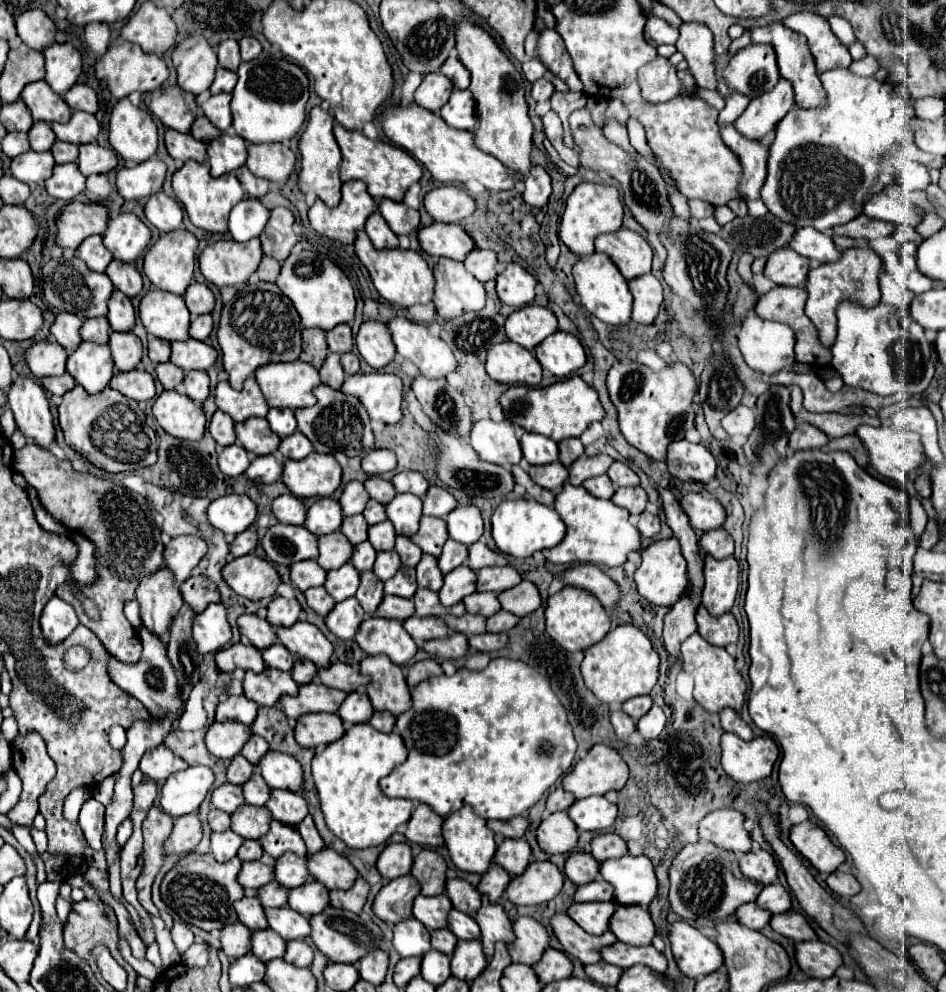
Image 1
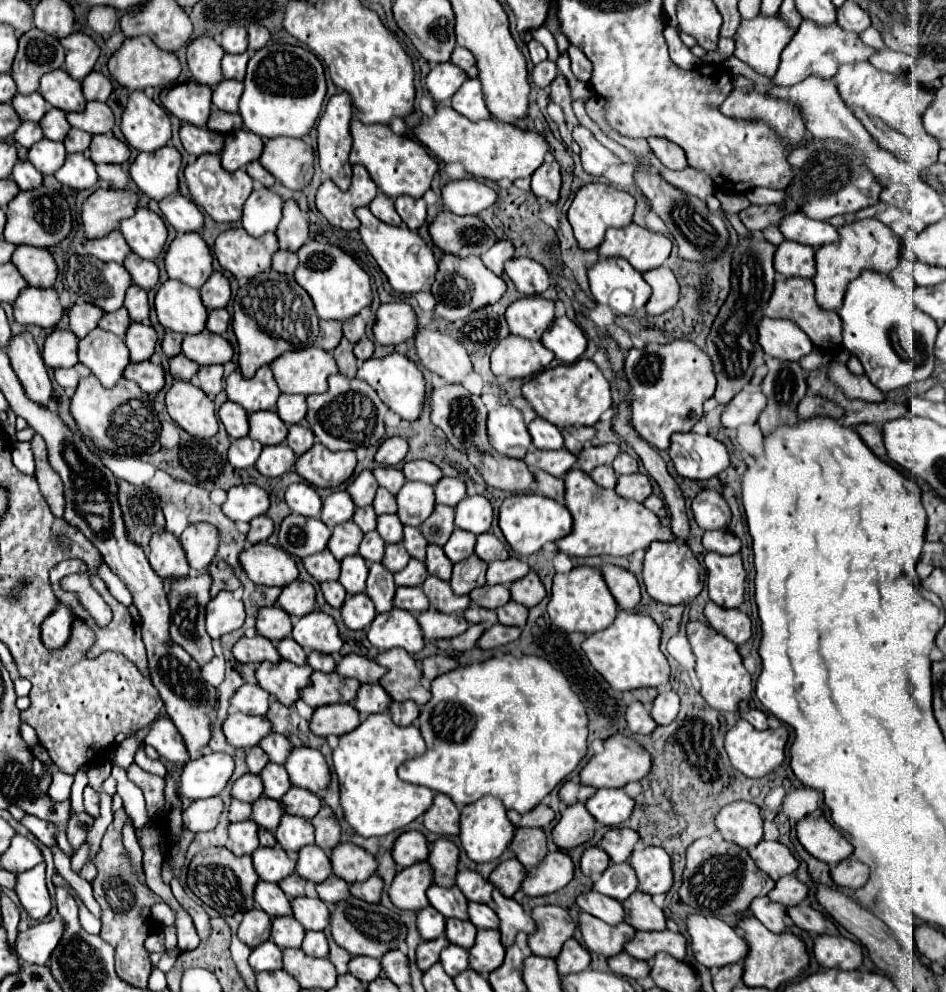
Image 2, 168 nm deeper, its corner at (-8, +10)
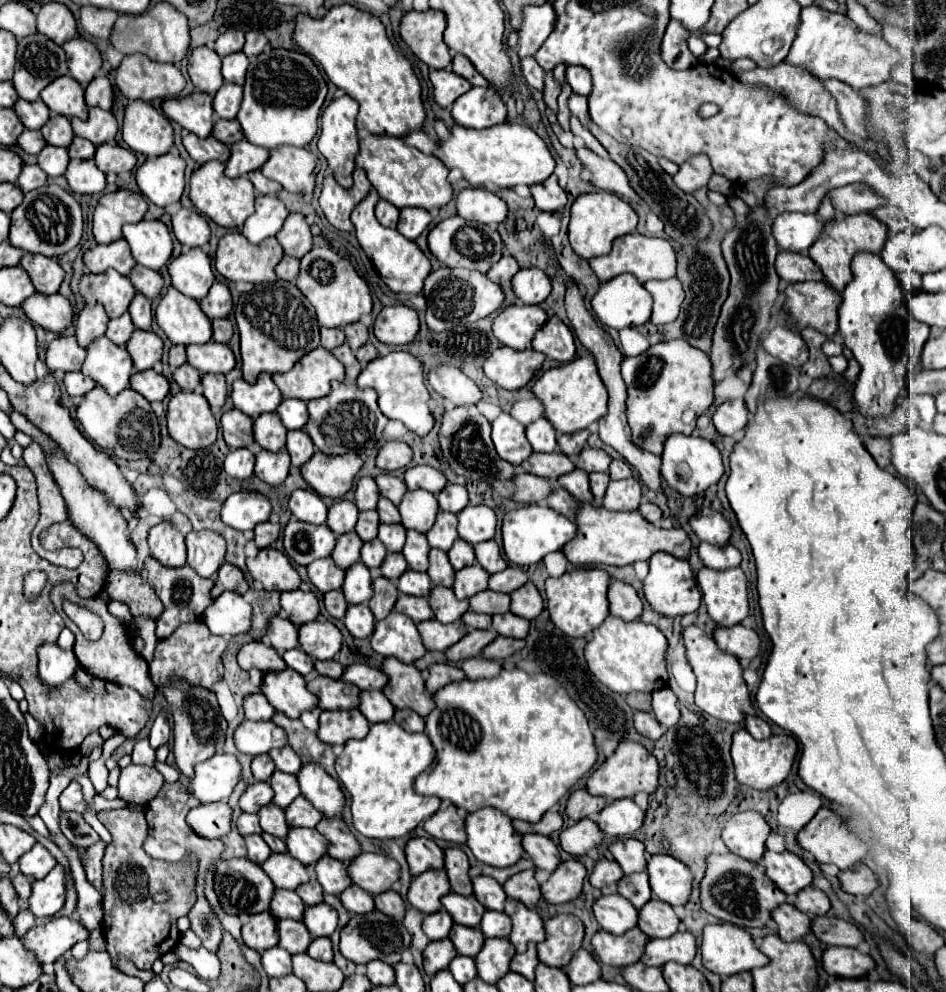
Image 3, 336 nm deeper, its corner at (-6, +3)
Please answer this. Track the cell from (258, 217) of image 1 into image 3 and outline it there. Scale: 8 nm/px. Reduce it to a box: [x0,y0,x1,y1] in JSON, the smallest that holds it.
[241,196,289,244]

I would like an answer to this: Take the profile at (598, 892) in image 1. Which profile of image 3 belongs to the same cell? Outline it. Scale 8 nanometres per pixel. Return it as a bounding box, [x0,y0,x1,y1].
[617,872,651,910]

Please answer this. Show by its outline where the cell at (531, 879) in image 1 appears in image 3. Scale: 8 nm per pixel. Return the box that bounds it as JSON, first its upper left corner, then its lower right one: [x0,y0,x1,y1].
[541,860,587,904]

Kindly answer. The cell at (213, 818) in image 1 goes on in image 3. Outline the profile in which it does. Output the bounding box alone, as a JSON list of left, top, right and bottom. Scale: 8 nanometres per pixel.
[237,812,261,836]

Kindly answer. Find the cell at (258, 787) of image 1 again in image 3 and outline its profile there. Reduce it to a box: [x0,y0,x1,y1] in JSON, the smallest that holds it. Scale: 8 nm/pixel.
[269,770,301,808]

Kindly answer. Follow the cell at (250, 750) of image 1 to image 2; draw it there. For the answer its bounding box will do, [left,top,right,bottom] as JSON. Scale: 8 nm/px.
[259,733,293,765]

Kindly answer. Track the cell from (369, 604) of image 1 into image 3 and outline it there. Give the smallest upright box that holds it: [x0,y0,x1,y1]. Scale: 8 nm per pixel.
[369,576,399,620]

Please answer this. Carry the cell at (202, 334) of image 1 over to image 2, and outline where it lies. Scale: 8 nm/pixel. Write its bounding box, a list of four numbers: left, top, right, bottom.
[207,309,229,335]

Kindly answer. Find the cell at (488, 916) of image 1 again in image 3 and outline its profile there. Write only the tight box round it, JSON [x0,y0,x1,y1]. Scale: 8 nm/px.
[509,904,545,952]

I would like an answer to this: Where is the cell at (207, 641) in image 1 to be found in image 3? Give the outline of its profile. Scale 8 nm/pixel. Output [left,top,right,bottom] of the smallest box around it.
[203,592,251,636]

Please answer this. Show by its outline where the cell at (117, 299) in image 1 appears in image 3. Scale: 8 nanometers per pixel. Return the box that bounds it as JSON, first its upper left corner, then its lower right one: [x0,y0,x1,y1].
[129,294,151,330]

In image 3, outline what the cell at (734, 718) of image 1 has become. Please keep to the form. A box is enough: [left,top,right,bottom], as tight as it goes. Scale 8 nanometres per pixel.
[745,716,771,740]

